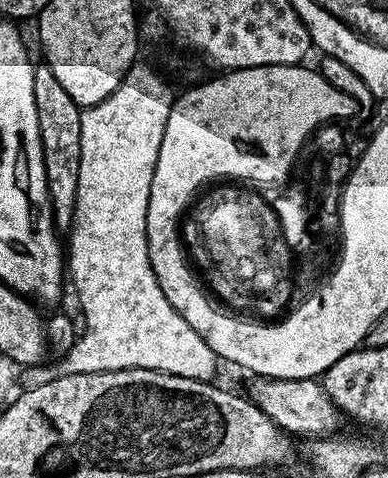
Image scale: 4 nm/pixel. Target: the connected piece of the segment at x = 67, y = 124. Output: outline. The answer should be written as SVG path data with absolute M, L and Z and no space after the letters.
M49 68L36 69L35 102L39 112L41 143L44 146L44 166L48 178L49 198L53 204L54 225L67 230L72 227L77 206L80 141L82 140L82 109L77 106L60 80Z

